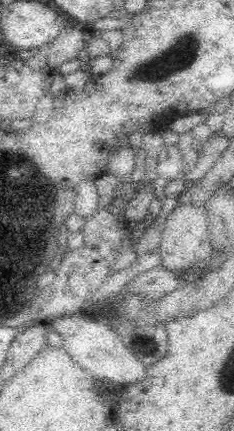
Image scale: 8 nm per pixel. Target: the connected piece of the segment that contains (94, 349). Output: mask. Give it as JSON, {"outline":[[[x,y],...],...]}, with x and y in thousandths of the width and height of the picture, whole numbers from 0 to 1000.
{"outline":[[[368,726],[312,729],[201,749],[222,763],[265,777],[269,807],[308,828],[308,835],[385,865],[423,886],[470,882],[496,891],[581,891],[624,882],[624,852],[556,810],[521,794],[513,777],[487,763],[380,733]]]}

